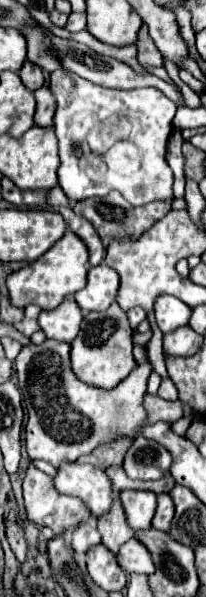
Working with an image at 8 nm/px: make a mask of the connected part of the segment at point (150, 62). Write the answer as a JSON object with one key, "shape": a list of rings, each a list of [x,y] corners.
{"shape":[[[148,26],[140,28],[136,48],[138,48],[138,62],[140,64],[144,64],[144,66],[164,66],[164,60],[162,60],[158,48],[154,46],[154,42],[149,36]]]}

